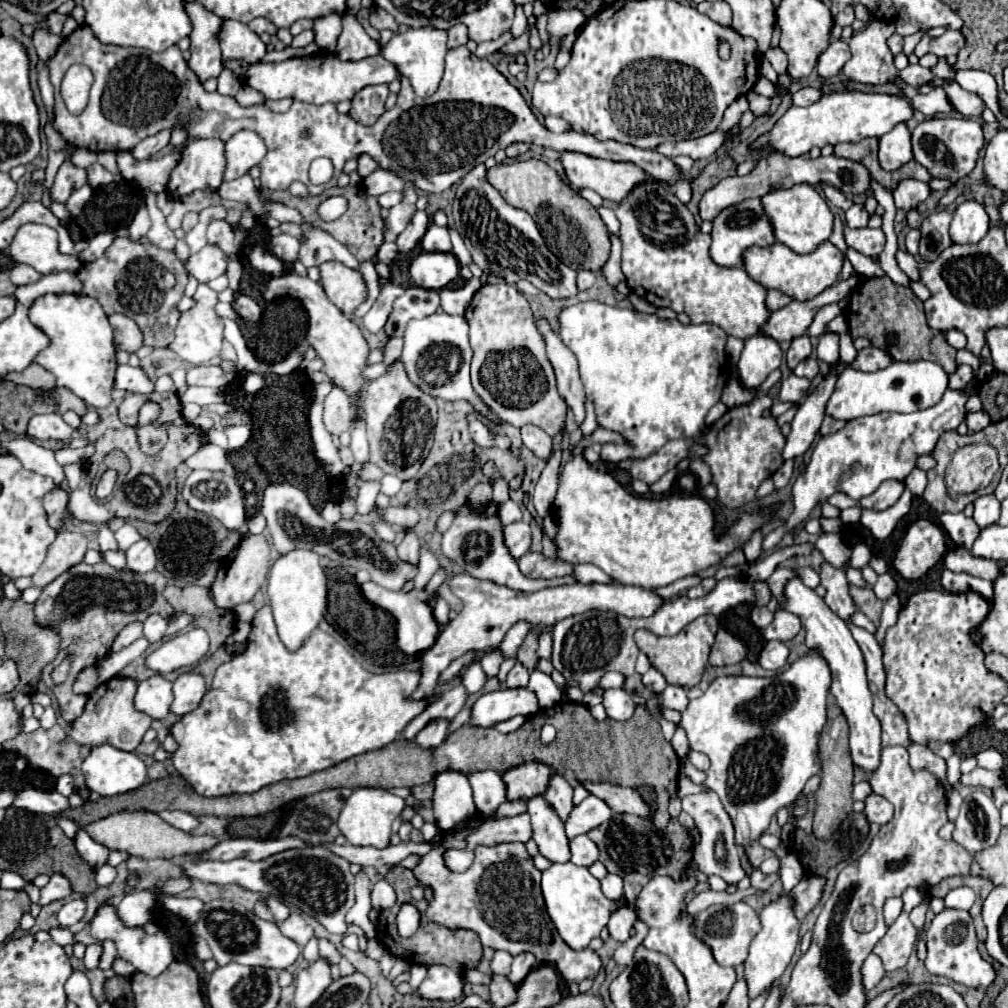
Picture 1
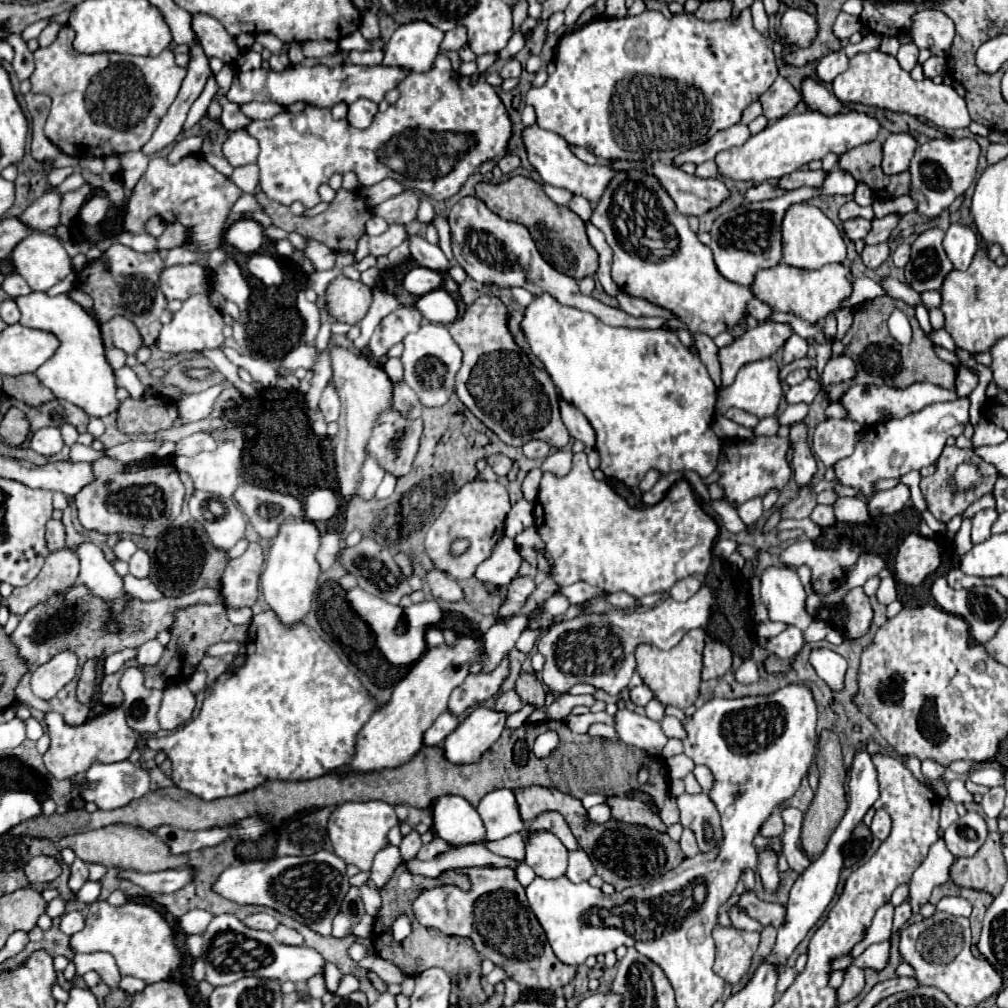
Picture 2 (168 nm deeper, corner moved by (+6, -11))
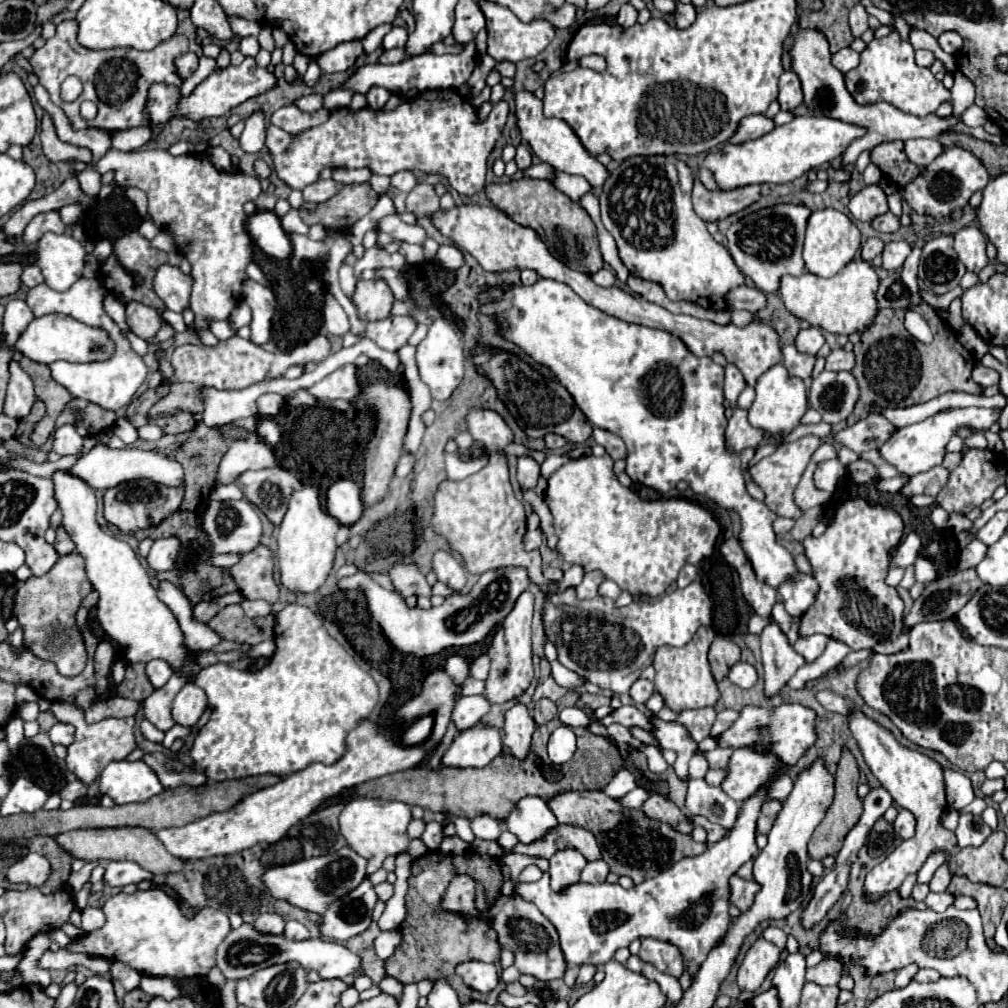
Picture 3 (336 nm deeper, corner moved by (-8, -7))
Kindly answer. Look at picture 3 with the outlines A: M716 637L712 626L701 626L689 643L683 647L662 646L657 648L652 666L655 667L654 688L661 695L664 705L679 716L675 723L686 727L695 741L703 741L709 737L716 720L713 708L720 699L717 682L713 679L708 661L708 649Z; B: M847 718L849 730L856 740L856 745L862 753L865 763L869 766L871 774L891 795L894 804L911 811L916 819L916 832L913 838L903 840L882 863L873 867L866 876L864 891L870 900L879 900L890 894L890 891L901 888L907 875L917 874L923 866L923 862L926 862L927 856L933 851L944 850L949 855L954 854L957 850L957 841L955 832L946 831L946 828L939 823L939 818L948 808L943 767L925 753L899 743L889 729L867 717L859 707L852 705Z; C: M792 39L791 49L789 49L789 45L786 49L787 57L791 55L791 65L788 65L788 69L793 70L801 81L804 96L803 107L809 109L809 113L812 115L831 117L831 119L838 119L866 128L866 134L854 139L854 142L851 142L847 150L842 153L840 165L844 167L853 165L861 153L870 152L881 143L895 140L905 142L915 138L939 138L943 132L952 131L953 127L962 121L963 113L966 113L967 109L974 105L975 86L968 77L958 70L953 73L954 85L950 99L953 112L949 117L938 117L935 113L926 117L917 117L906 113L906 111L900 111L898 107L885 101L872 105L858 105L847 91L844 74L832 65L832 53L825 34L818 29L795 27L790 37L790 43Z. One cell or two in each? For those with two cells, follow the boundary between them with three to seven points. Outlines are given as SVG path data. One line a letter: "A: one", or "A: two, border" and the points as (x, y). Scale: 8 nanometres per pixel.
A: two, border (712, 709), (704, 706), (701, 708), (685, 709), (679, 714)
B: one
C: one

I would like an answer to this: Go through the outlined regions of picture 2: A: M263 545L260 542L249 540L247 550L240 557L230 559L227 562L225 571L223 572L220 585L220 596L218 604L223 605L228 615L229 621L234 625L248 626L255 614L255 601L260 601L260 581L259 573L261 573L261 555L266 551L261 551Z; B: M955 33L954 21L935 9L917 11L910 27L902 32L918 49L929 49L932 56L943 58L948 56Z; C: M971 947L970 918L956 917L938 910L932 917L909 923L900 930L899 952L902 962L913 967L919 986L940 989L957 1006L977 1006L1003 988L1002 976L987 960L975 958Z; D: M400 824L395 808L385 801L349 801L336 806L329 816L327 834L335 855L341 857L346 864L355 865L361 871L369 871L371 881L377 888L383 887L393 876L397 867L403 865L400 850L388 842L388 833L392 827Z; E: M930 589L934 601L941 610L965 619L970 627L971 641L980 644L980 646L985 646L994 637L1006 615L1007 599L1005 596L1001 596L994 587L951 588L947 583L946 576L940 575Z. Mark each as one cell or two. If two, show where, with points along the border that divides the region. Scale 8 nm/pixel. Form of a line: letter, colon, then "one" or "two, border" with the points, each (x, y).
A: two, border (221, 597), (226, 604), (235, 609), (243, 606), (249, 606), (253, 609)
B: one
C: one
D: two, border (388, 844), (374, 856), (369, 871)
E: one

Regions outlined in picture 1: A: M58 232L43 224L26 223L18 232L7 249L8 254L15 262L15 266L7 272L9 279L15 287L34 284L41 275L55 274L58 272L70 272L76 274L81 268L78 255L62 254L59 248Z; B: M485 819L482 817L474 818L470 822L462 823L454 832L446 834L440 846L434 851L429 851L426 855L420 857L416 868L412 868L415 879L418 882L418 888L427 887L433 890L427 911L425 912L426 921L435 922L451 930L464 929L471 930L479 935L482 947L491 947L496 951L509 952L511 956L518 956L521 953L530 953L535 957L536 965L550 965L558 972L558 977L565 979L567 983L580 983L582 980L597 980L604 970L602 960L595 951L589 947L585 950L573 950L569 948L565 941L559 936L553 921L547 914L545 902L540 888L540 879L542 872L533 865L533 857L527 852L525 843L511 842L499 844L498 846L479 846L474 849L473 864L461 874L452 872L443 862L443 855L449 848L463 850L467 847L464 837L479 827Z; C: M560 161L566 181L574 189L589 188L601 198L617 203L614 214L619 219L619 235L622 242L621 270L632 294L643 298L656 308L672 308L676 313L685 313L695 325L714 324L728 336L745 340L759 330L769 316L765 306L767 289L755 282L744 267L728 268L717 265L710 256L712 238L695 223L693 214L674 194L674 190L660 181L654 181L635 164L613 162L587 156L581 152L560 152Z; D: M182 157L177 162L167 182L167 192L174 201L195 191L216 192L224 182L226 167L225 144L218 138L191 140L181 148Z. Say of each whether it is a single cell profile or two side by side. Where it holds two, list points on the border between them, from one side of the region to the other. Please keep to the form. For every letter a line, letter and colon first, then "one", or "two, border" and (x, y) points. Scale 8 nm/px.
A: two, border (15, 263), (26, 263), (41, 274)
B: one
C: two, border (648, 178), (636, 184), (617, 203)
D: one

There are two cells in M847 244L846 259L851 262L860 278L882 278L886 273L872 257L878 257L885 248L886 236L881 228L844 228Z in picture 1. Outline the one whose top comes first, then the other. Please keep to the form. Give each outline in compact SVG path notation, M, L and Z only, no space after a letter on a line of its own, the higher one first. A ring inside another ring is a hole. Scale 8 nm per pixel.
M844 228L844 239L847 247L854 248L860 254L878 257L885 248L886 236L881 228Z
M846 248L846 259L851 262L855 272L858 272L860 278L882 278L886 273L878 264L878 261L872 260L872 257L860 254L854 248Z

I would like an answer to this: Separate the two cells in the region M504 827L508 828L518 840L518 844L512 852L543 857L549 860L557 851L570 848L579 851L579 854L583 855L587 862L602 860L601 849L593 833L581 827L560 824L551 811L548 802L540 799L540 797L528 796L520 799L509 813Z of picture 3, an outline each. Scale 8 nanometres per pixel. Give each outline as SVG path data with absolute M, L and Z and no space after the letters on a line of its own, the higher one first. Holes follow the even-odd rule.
M528 796L515 804L515 808L512 808L505 820L504 827L517 837L518 842L530 845L543 839L547 832L556 829L559 824L547 801Z
M559 824L556 829L547 832L543 839L538 839L530 845L518 842L512 852L549 860L557 851L569 848L579 851L587 862L602 860L601 849L591 831L565 824Z

